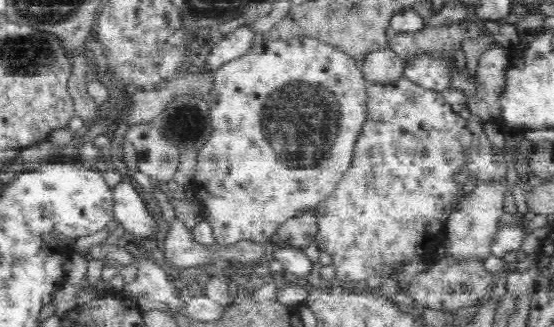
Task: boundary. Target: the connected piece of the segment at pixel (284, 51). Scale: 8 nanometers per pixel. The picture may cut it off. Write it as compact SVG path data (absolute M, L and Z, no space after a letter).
M266 36L260 38L259 42L253 43L247 54L236 58L234 62L214 75L213 86L209 90L209 100L212 105L213 134L207 144L198 151L197 172L195 172L191 188L192 198L198 200L201 206L201 218L212 228L214 242L222 245L241 240L275 242L277 230L282 223L300 214L315 213L317 206L330 196L339 180L349 170L356 138L367 116L366 80L362 75L361 67L351 56L341 50L309 36L291 36L277 40Z

